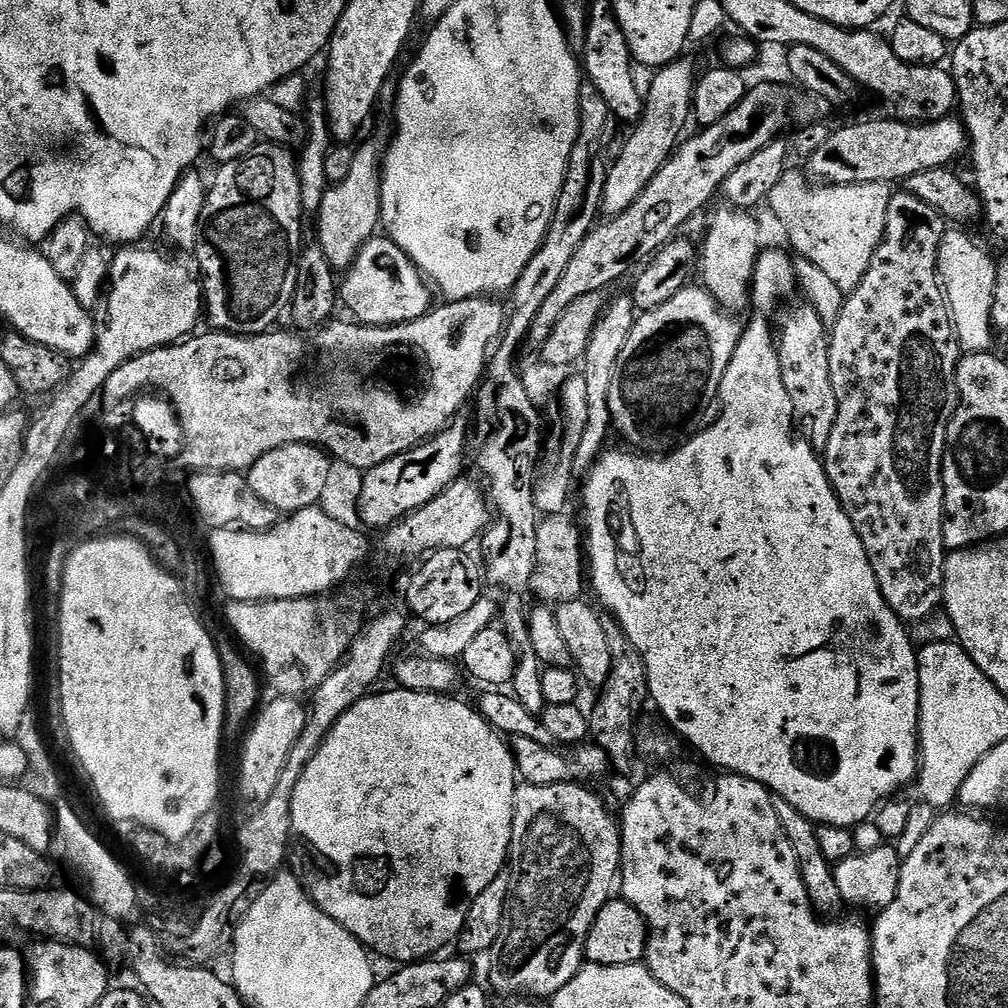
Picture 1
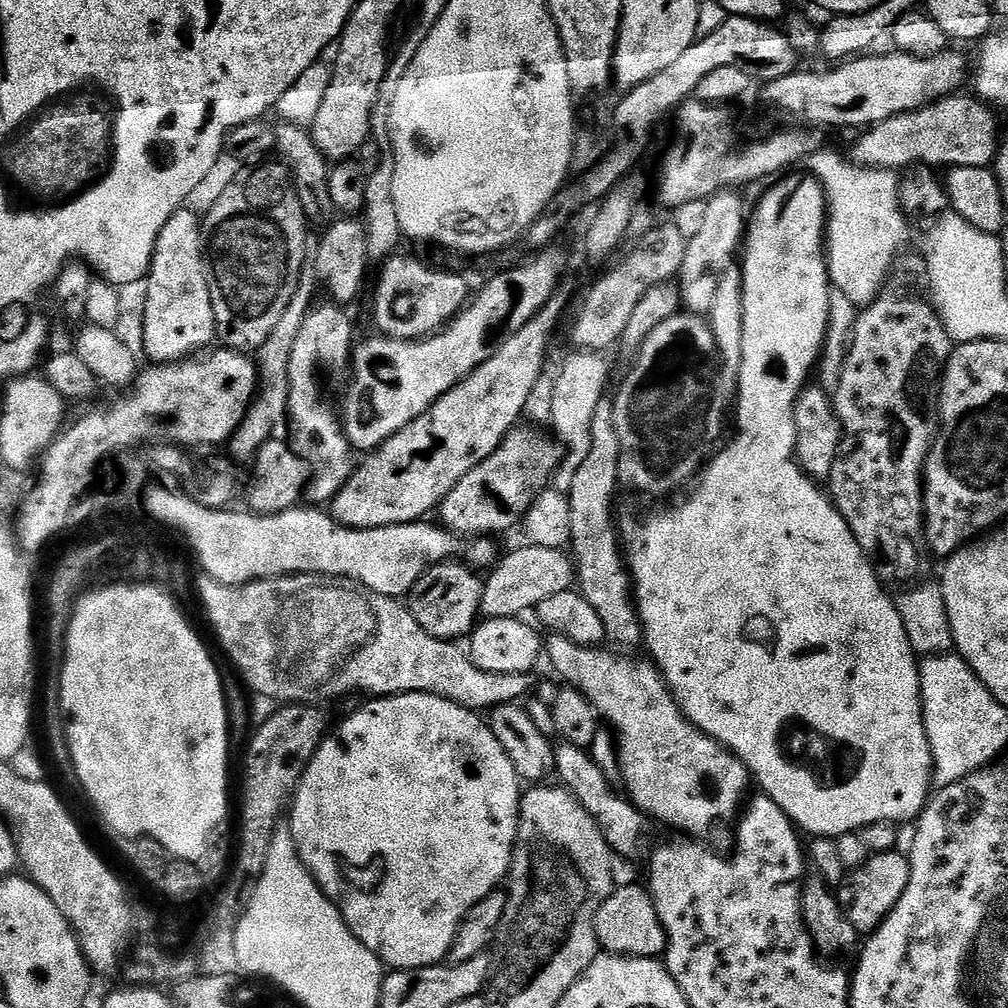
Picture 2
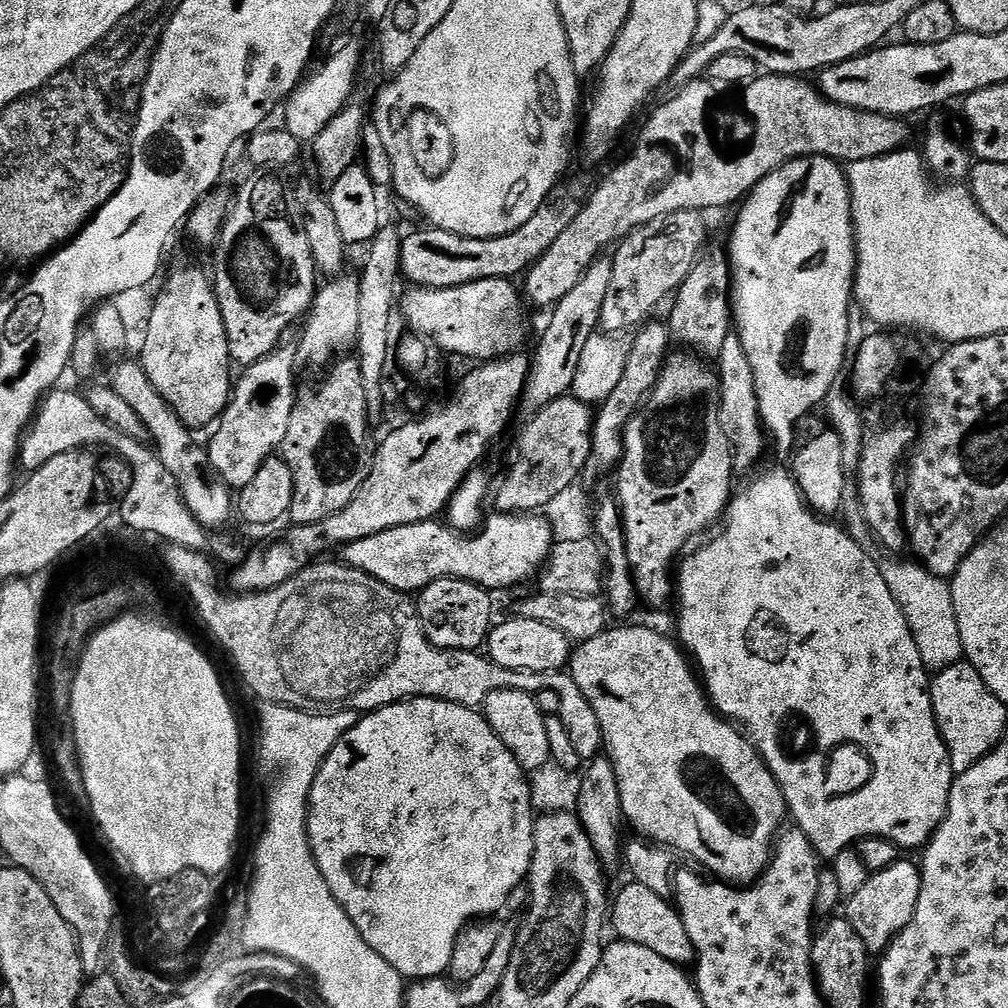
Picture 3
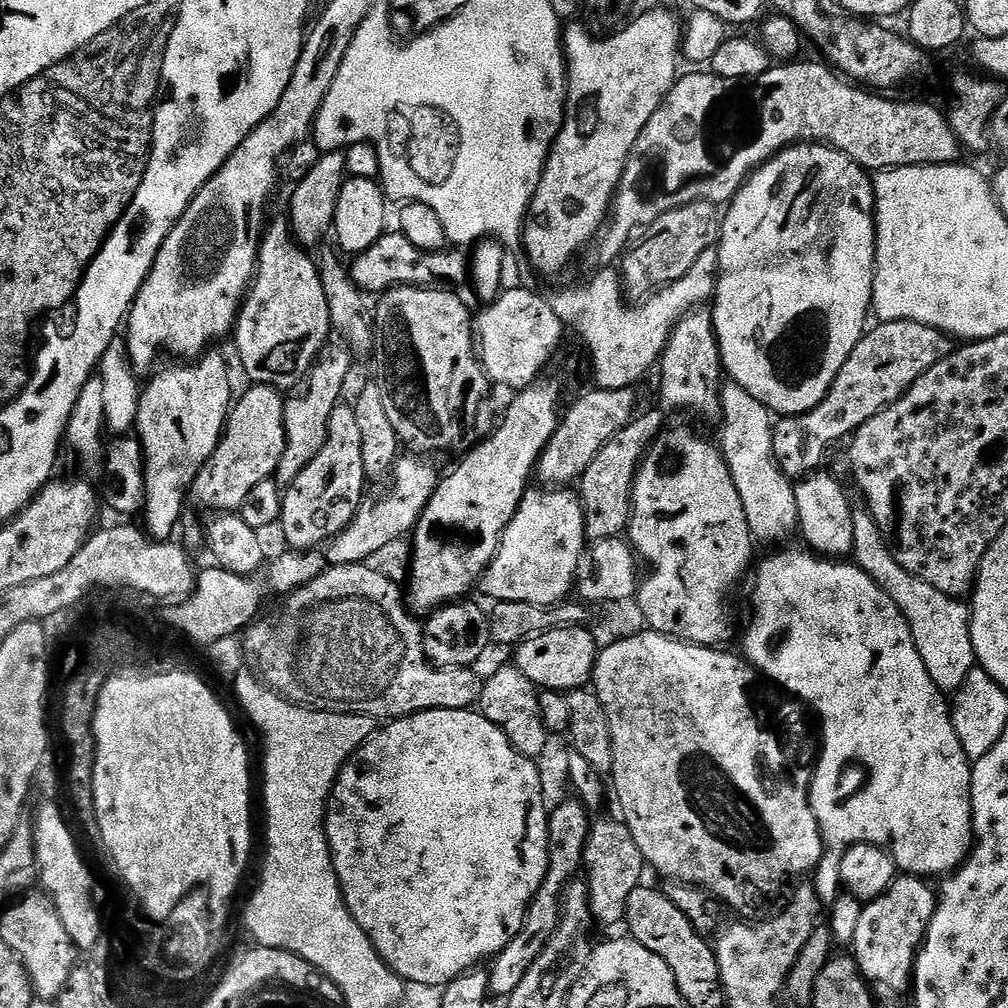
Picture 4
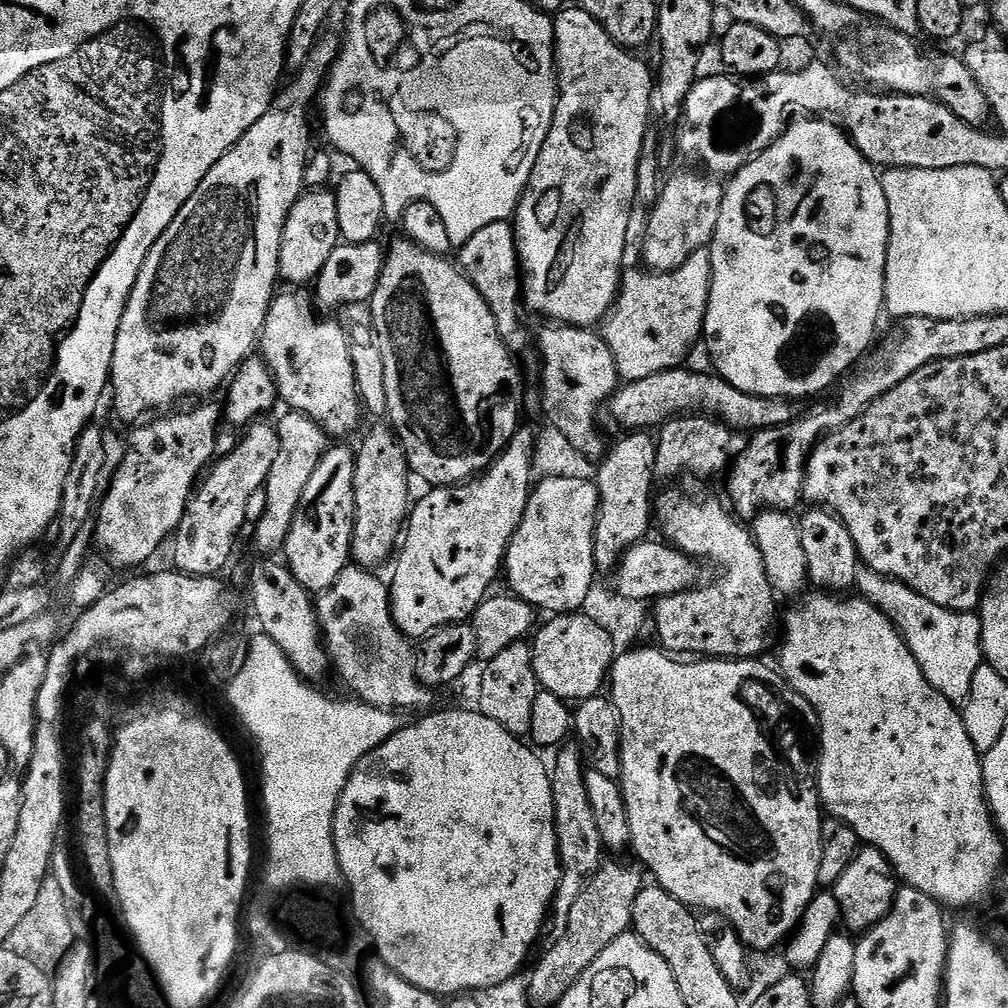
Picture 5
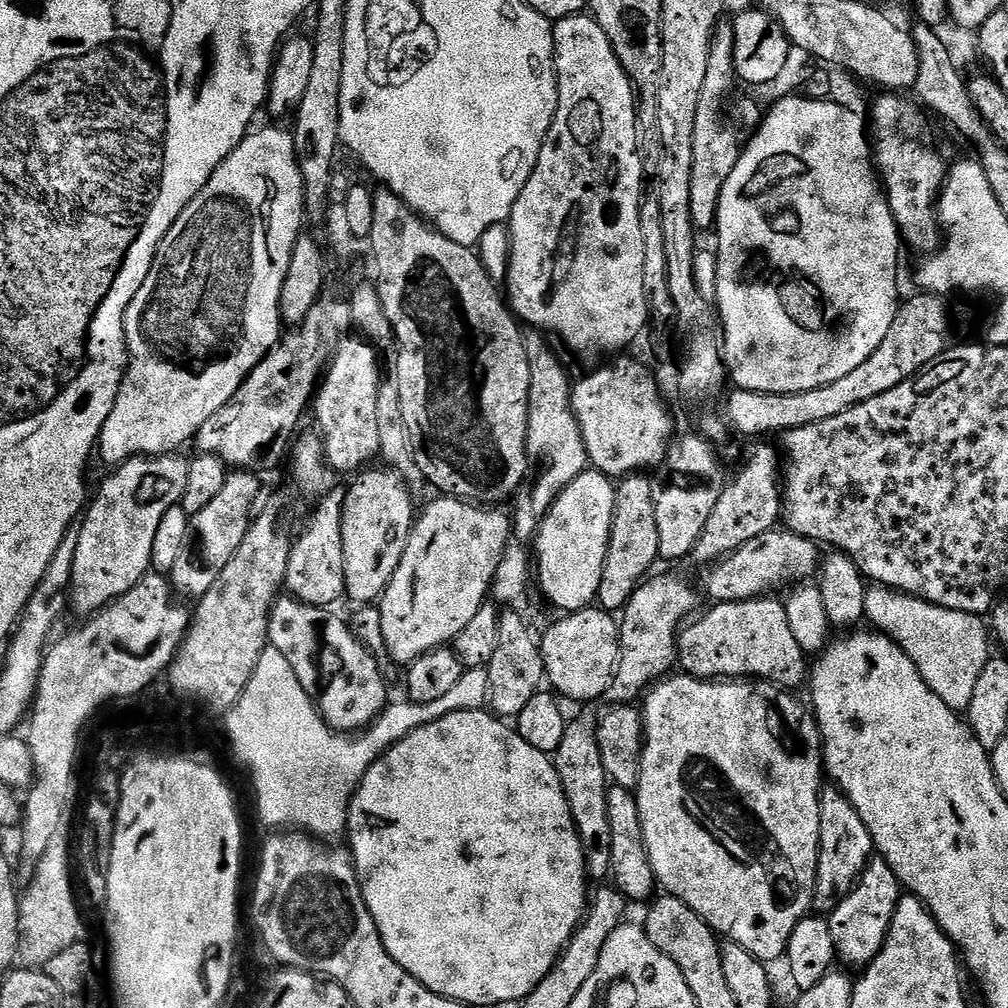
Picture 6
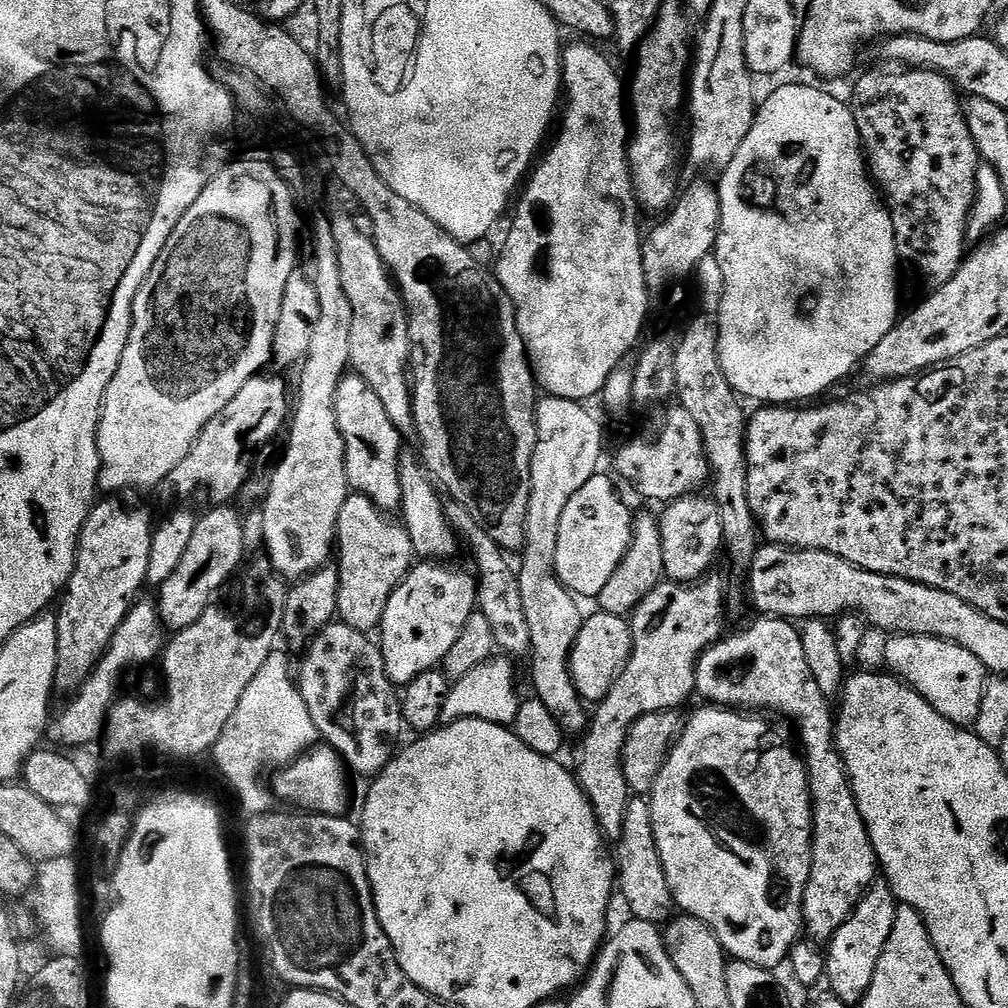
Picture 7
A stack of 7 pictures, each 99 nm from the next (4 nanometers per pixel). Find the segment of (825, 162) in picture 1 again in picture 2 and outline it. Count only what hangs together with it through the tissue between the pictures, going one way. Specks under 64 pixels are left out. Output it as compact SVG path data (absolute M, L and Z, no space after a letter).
M953 94L928 104L906 114L898 114L894 118L886 118L886 122L874 124L871 128L861 131L856 145L850 151L853 164L860 164L864 168L886 168L889 170L907 170L917 166L931 166L940 170L940 167L951 169L956 167L984 167L995 165L1000 155L1002 137L1000 137L1001 117L983 100L975 95Z

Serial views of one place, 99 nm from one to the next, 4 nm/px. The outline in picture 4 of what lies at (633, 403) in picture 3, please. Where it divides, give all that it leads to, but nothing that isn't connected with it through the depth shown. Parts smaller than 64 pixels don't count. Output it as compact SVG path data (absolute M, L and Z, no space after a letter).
M637 415L625 428L618 430L602 450L594 454L594 462L586 466L578 481L578 495L584 508L584 534L589 541L620 536L627 529L628 517L632 515L632 483L636 470L661 428L662 424L654 417Z

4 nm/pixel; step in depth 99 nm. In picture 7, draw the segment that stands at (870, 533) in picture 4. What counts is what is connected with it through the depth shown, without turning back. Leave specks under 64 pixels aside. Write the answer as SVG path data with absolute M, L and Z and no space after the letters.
M892 634L884 644L887 671L909 684L942 718L961 726L975 725L982 706L986 669L970 650L937 636L901 636Z

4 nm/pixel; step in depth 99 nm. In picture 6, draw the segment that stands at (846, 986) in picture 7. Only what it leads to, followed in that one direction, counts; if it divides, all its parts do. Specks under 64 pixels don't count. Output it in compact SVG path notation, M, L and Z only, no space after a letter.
M873 855L856 885L826 916L830 938L834 942L834 950L841 965L849 964L844 966L856 968L855 970L868 967L868 963L880 953L886 942L896 903L900 901L901 895L902 885L892 867L885 862L883 856Z

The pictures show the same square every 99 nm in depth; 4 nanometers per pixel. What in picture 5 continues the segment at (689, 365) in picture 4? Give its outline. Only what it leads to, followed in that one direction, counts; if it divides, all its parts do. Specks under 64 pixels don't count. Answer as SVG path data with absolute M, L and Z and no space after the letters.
M707 414L673 416L658 429L655 475L676 476L679 472L693 472L696 476L708 476L711 472L723 473L737 451L736 436L737 433L727 424Z

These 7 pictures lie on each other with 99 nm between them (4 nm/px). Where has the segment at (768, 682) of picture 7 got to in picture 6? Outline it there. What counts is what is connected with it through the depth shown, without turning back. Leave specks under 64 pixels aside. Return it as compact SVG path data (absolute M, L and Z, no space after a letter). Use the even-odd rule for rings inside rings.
M771 595L756 596L752 600L726 600L713 603L704 613L693 615L681 627L676 638L676 658L687 675L696 676L699 680L718 680L721 678L751 678L768 680L779 684L785 690L796 690L800 683L805 683L810 672L806 653L790 630L790 621L786 618L783 603ZM824 786L820 790L820 853L816 867L816 895L814 908L817 913L827 914L836 903L856 885L864 867L874 855L872 835L866 830L858 810L835 786Z

